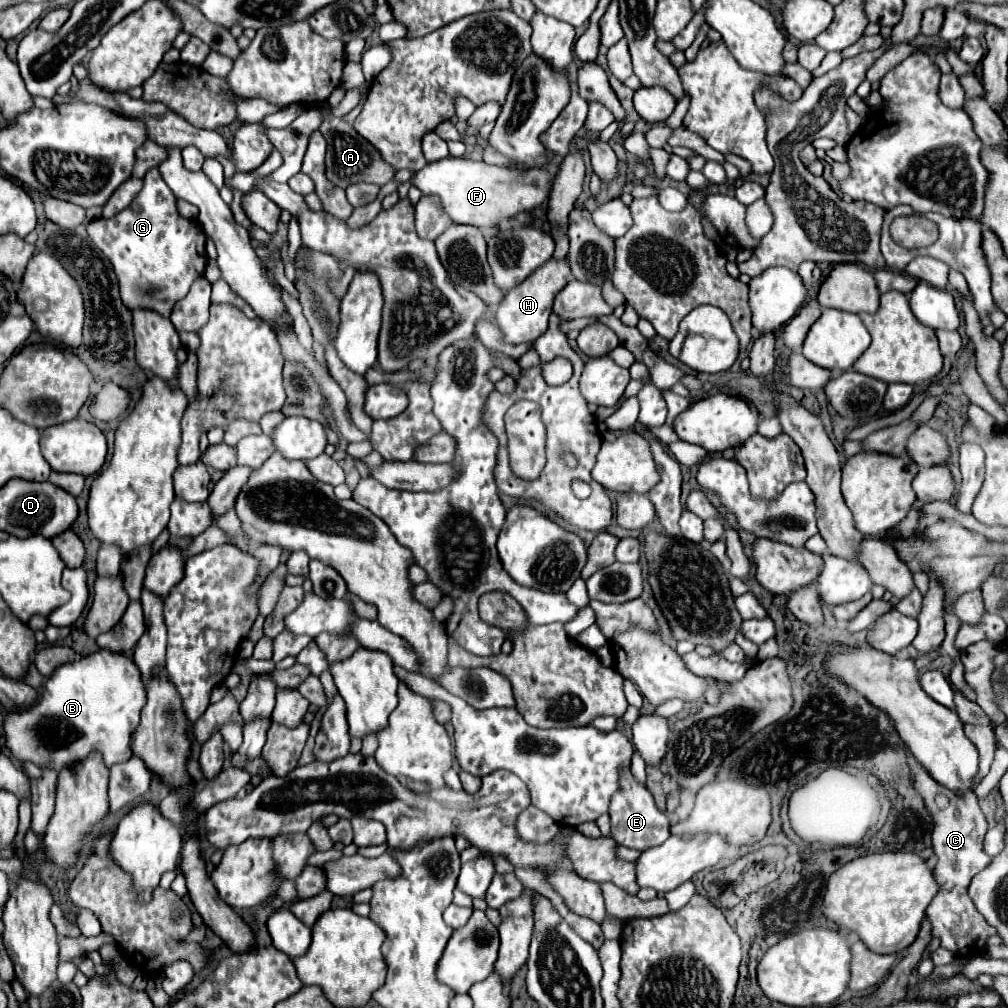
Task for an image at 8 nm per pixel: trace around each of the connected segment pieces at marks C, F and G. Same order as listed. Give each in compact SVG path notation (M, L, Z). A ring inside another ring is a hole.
M908 755L908 767L912 777L912 787L922 797L924 807L934 823L932 849L934 855L938 857L938 863L934 867L934 879L938 881L940 891L926 909L926 915L932 921L932 933L940 937L940 945L952 951L954 955L960 957L982 955L986 949L986 939L990 935L996 935L996 931L992 931L986 919L976 911L972 899L968 897L968 885L972 877L992 861L992 857L988 857L982 851L982 841L988 829L986 819L978 807L978 799L974 793L958 795L956 791L950 791L948 787L936 783L912 755Z
M446 157L434 163L426 163L424 169L416 171L412 177L412 185L416 185L424 195L438 195L444 211L450 215L454 223L474 225L480 229L492 229L522 211L534 211L548 199L552 189L552 175L546 169L512 169L488 165L484 161L472 159L456 159Z
M158 169L148 171L144 187L130 207L110 219L100 217L88 221L88 235L112 263L120 295L130 309L146 307L170 317L174 303L188 293L190 285L204 273L207 264L204 229L198 221L184 219L178 213L176 197Z

